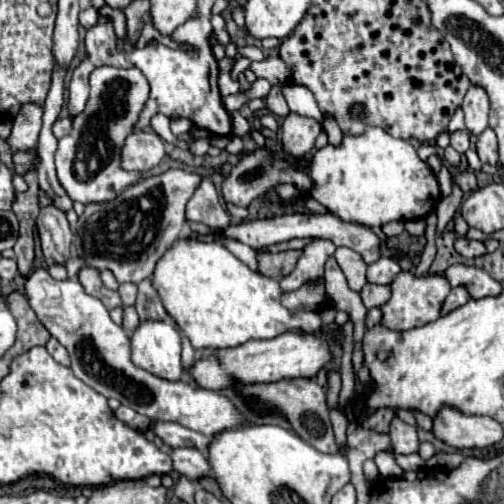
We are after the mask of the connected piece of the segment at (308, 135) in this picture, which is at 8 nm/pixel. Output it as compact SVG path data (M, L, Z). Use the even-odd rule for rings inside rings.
M290 113L284 117L284 123L282 123L284 149L294 157L302 157L314 149L314 141L320 131L322 131L320 121Z

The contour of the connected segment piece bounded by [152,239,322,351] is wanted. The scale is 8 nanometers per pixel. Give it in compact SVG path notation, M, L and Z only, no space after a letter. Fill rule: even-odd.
M178 239L158 261L152 285L162 297L168 315L192 341L196 351L206 347L238 347L252 339L274 339L290 329L316 333L322 329L316 311L290 311L280 303L278 281L262 277L238 261L222 243Z

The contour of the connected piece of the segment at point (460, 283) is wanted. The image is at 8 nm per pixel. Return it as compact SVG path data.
M452 265L446 269L446 279L452 287L466 287L472 299L482 299L488 295L498 295L502 285L494 281L484 269L468 267L468 265Z

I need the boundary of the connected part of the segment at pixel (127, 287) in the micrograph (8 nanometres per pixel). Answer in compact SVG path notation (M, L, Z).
M120 283L118 293L120 293L120 297L122 297L122 305L124 305L124 307L134 305L134 299L136 299L136 285L134 285L134 283Z

